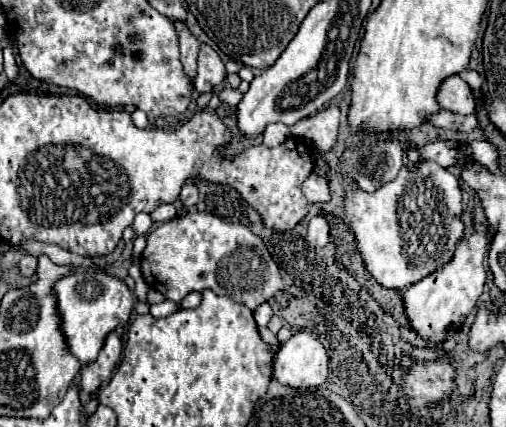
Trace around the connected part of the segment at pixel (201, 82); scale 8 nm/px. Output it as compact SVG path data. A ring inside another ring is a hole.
M200 45L198 53L198 67L196 67L196 77L194 77L194 89L198 93L214 91L226 77L226 69L218 53L210 45Z

